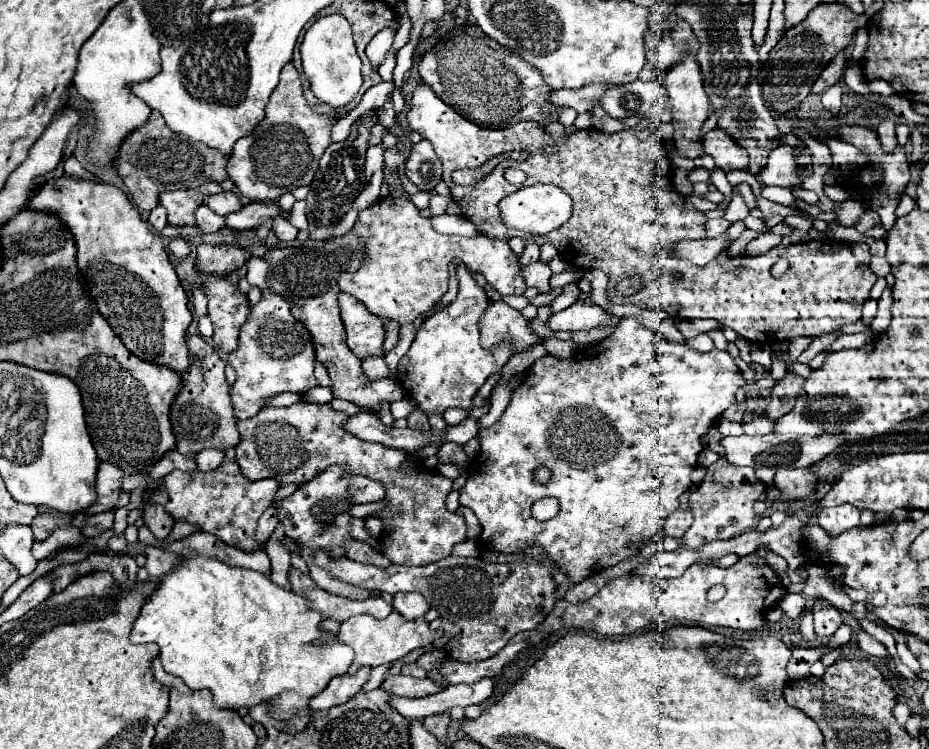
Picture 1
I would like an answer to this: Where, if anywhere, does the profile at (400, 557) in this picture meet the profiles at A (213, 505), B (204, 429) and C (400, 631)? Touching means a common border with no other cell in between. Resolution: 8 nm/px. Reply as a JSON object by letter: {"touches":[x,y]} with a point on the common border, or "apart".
{"A":{"touches":[256,479]},"B":{"touches":[238,432]},"C":"apart"}

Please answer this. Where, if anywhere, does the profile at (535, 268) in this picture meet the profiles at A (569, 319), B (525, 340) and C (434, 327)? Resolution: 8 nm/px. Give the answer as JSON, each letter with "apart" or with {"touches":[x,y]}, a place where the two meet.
{"A":"apart","B":"apart","C":"apart"}

